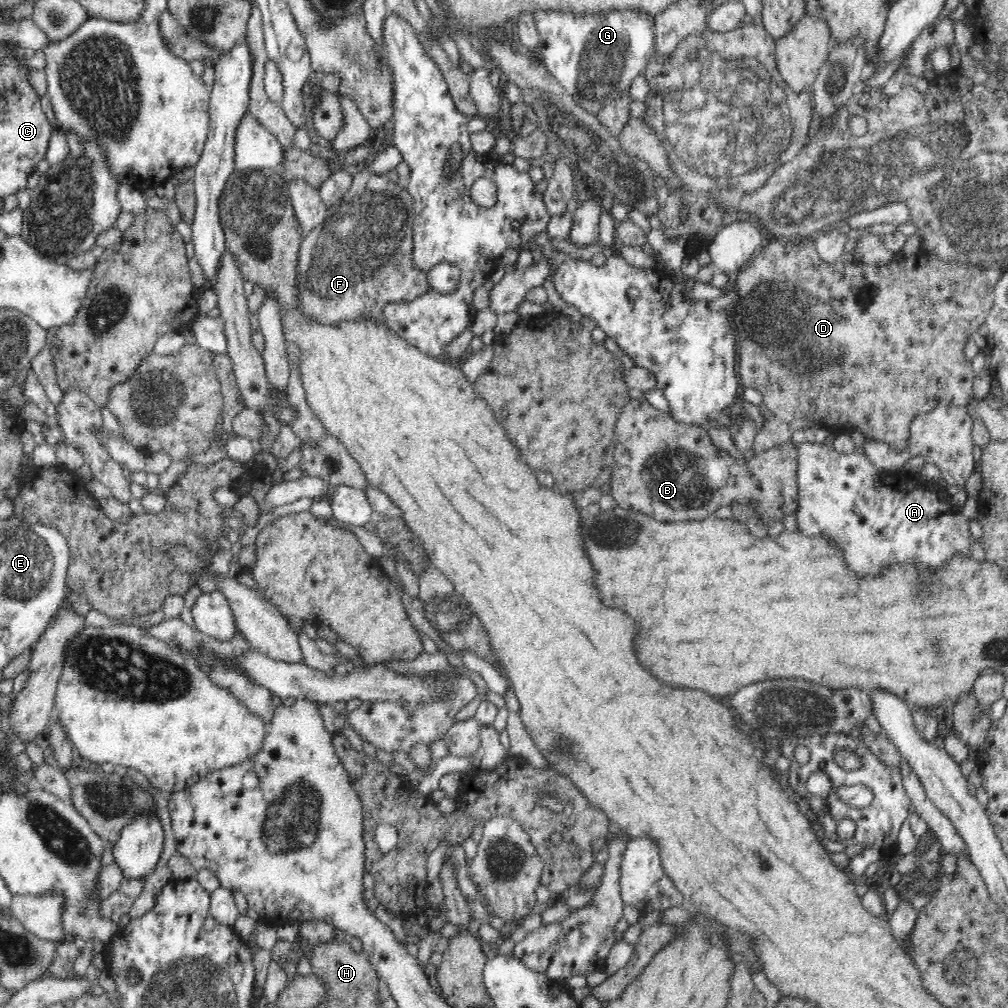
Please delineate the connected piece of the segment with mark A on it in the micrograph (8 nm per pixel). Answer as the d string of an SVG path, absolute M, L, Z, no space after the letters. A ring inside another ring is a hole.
M803 442L797 446L799 456L799 499L796 524L808 536L823 534L846 553L847 564L856 573L880 573L893 561L918 561L931 566L944 564L949 553L970 555L968 519L947 500L940 500L930 483L913 478L905 470L880 470L872 465L870 457L854 451L840 454L833 445Z

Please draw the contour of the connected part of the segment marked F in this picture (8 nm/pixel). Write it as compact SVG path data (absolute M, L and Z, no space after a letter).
M367 169L360 172L355 172L353 175L353 183L344 196L336 204L327 207L327 215L324 220L305 234L302 242L299 244L299 255L297 256L297 284L294 285L294 290L297 291L297 304L293 306L291 314L297 318L301 325L307 326L335 326L340 322L374 322L384 323L384 307L390 303L407 303L413 301L421 293L425 293L429 289L427 272L415 268L414 260L412 260L412 252L414 251L413 236L413 196L398 183L393 183L385 175L377 176L372 174Z

